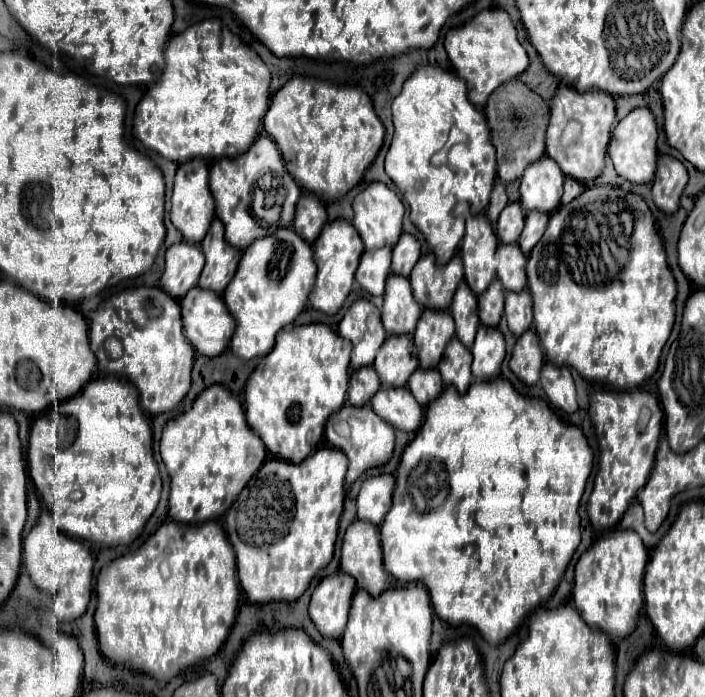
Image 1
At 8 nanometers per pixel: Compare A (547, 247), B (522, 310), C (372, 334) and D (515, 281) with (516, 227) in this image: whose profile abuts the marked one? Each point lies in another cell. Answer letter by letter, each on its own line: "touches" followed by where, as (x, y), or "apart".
A: apart
B: apart
C: apart
D: touches (508, 242)

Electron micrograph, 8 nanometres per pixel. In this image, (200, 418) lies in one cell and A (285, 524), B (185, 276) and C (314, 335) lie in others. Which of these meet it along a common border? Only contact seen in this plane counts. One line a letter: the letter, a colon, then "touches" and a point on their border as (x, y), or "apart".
A: touches (244, 487)
B: apart
C: touches (252, 428)

